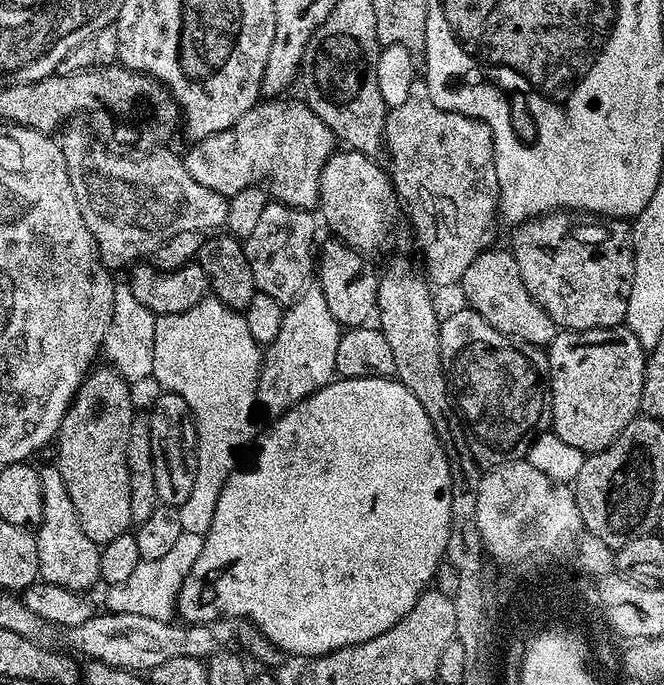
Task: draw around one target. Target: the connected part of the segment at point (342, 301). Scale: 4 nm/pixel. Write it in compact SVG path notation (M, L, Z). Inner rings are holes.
M328 238L318 248L318 286L326 294L330 314L334 314L345 329L358 328L369 323L377 315L376 299L380 277L378 268L371 264L369 257L341 240ZM320 276L320 280L319 280Z

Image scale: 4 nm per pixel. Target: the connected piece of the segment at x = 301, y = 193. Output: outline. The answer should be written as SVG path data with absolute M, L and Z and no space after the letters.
M276 98L269 99L267 102L257 102L249 112L242 114L242 118L238 118L238 122L234 122L234 126L193 143L192 149L182 156L186 170L190 170L190 178L229 198L247 188L257 187L264 182L260 180L268 180L267 187L279 203L288 204L291 208L315 209L320 203L322 170L333 152L337 151L338 141L330 126L308 107L307 103L280 103L284 102Z

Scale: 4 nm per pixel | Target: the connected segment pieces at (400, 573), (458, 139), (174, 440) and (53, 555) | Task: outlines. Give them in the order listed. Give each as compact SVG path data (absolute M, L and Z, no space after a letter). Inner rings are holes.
M337 378L269 424L272 425L261 434L260 441L259 436L255 441L256 453L252 456L252 465L249 468L237 467L230 474L226 486L222 486L222 494L218 494L214 522L210 522L210 530L203 536L202 554L198 554L198 562L194 562L190 574L186 574L176 599L176 616L185 625L212 624L219 618L220 612L231 618L250 620L289 657L324 656L327 652L386 634L390 626L414 610L414 602L418 602L420 595L433 583L436 567L445 559L444 551L450 534L450 466L438 434L426 410L422 410L422 402L418 402L418 398L414 398L414 394L410 394L410 390L406 390L406 386L395 378Z
M417 78L410 86L410 98L402 106L391 109L384 127L386 156L392 159L390 175L397 197L412 207L412 224L416 227L416 240L428 267L426 276L433 285L459 285L462 274L470 267L470 262L489 247L492 227L498 221L500 191L498 190L498 170L492 131L488 124L463 112L451 112L434 106L428 96L428 87L422 78Z
M161 391L160 397L147 413L150 426L150 442L154 454L154 486L158 486L160 503L179 508L194 487L194 474L198 474L198 450L196 449L196 419L192 417L186 398L173 392Z
M44 466L40 468L40 477L44 518L34 532L40 580L66 590L87 593L87 588L94 587L100 580L101 545L86 538L86 530L82 530L82 522L78 522L78 510L74 510L74 502L70 502L70 493L66 490L66 482L62 482L60 471L54 466Z

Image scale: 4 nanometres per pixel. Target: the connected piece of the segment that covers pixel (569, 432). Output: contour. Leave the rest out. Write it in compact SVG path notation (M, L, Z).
M626 326L595 328L581 332L557 331L554 342L547 345L548 389L552 391L551 431L567 445L577 447L585 454L600 452L641 411L640 399L644 385L644 361L646 349L634 338Z

